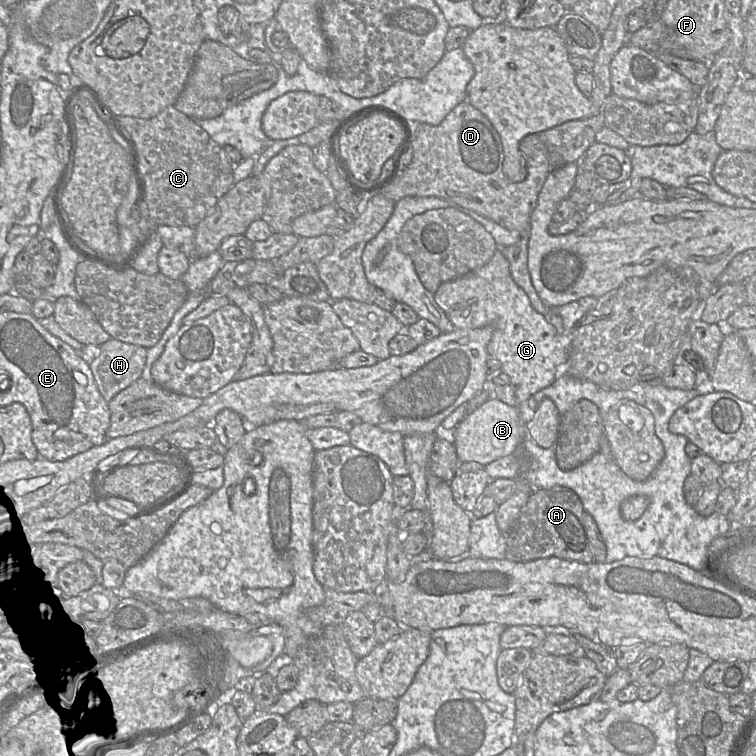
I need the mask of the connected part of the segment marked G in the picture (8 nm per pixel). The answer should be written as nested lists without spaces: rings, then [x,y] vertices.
[[[500,248],[483,267],[465,276],[442,283],[435,292],[434,298],[455,329],[476,329],[486,326],[492,328],[492,337],[487,346],[488,355],[497,359],[501,363],[501,371],[509,376],[509,385],[512,386],[517,399],[516,407],[519,409],[523,422],[528,423],[533,417],[528,400],[536,392],[552,385],[565,367],[571,345],[570,335],[565,332],[558,335],[545,317],[534,310],[525,291],[514,282],[509,262]]]

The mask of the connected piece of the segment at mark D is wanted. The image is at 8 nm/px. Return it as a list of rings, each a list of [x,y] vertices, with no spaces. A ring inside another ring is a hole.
[[[468,100],[459,103],[439,125],[419,123],[413,125],[413,158],[410,165],[400,171],[381,194],[398,202],[404,197],[439,197],[454,203],[455,207],[473,210],[500,226],[519,233],[528,233],[531,215],[537,206],[539,194],[550,173],[548,150],[540,134],[527,135],[519,145],[526,160],[527,176],[522,182],[510,181],[503,172],[505,160],[500,136],[488,118]]]

